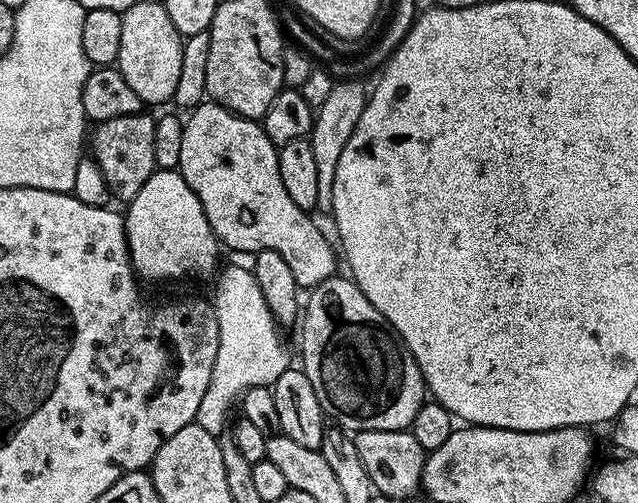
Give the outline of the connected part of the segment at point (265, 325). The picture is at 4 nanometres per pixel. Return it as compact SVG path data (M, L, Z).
M225 264L216 279L214 308L218 315L218 359L214 359L210 387L206 387L206 395L202 395L195 424L219 438L225 432L228 408L231 405L233 408L250 387L271 387L278 375L290 368L290 361L288 349L280 338L282 329L272 317L254 273Z

